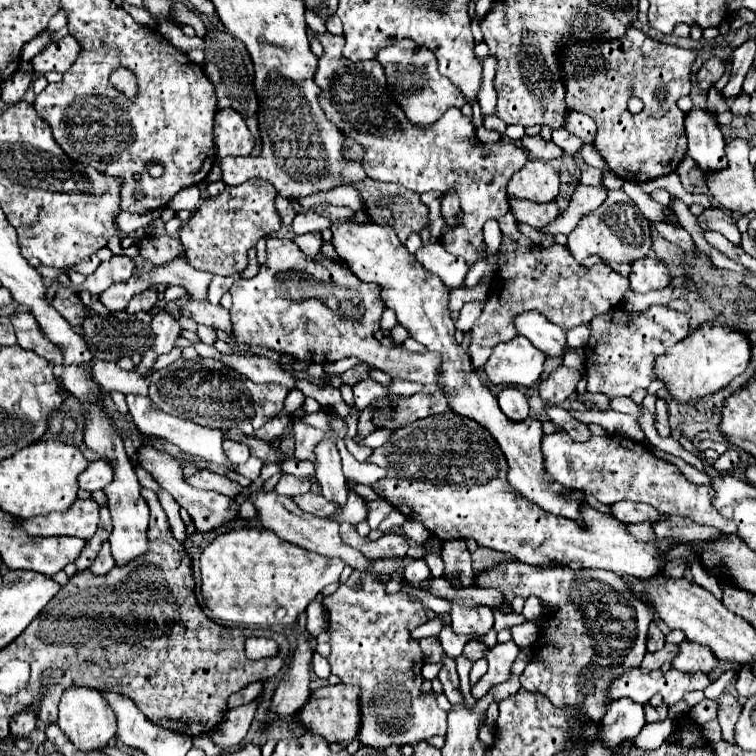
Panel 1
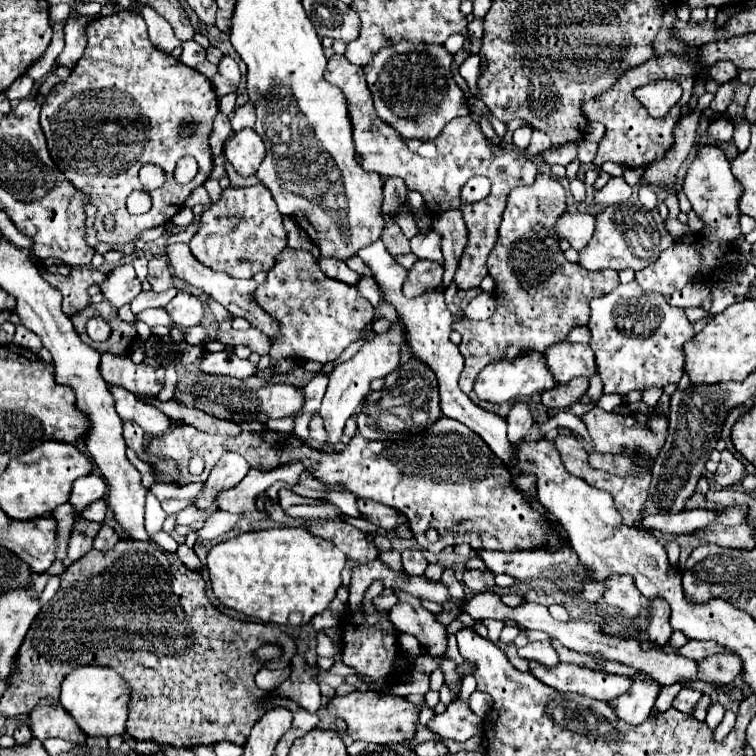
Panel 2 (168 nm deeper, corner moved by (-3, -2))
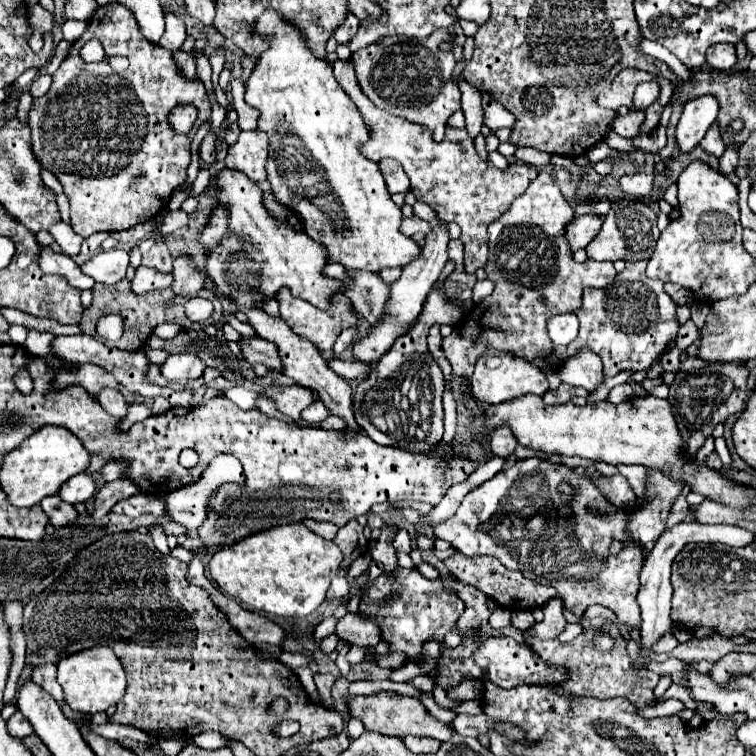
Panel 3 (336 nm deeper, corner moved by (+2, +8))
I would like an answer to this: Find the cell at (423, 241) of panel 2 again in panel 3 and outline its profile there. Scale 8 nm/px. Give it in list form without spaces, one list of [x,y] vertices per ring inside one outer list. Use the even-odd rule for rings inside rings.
[[[411,217],[411,219],[403,219],[403,225],[401,225],[401,233],[405,233],[407,237],[413,237],[417,233],[423,233],[423,235],[429,235],[431,231],[431,225],[427,225],[427,221],[419,219],[419,217]]]

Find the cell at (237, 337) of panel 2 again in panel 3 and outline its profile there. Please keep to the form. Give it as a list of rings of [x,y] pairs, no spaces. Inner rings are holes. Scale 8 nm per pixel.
[[[241,337],[237,343],[239,343],[243,357],[251,365],[265,363],[265,365],[273,367],[275,371],[281,371],[279,369],[279,353],[271,341],[263,341],[261,337]]]

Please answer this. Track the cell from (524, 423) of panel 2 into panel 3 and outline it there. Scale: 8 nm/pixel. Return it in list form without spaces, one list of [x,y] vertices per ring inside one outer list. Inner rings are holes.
[[[507,425],[495,429],[495,433],[491,435],[491,449],[495,455],[509,457],[515,451],[515,447],[517,447],[517,439]]]

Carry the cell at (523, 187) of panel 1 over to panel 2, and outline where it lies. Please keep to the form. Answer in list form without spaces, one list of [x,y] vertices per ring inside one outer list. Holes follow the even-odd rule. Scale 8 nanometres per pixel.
[[[538,175],[534,185],[516,187],[508,195],[508,205],[504,209],[502,223],[498,227],[498,241],[488,257],[488,273],[496,283],[494,285],[494,293],[498,297],[496,313],[480,325],[470,325],[468,319],[456,319],[452,325],[462,335],[458,349],[464,355],[464,371],[460,375],[458,385],[466,395],[474,389],[476,375],[488,363],[502,361],[502,359],[512,361],[512,359],[520,357],[522,353],[530,353],[530,351],[544,355],[548,347],[564,341],[566,335],[570,333],[570,329],[588,323],[588,319],[590,319],[588,303],[592,297],[608,295],[614,287],[620,285],[618,273],[612,269],[604,269],[604,271],[594,273],[594,271],[588,271],[576,263],[566,261],[566,257],[560,249],[560,239],[552,231],[552,227],[556,225],[556,219],[560,219],[560,215],[564,215],[564,213],[566,213],[566,191],[558,179],[548,177],[548,175]],[[536,225],[542,225],[542,231],[536,231],[534,229]]]

